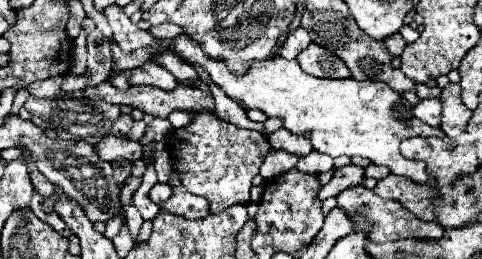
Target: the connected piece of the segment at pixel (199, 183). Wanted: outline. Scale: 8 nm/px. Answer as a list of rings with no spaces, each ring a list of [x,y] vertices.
[[[203,112],[194,116],[189,126],[174,130],[168,138],[167,148],[173,158],[173,168],[181,174],[181,184],[189,192],[205,196],[211,214],[221,214],[233,204],[249,202],[251,180],[259,174],[259,166],[271,150],[271,144],[261,132],[241,129]]]

